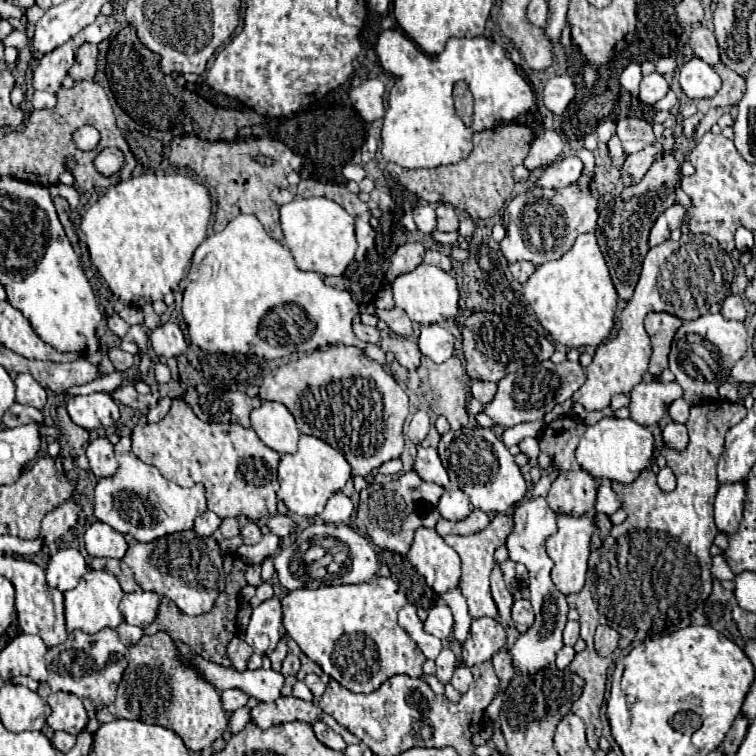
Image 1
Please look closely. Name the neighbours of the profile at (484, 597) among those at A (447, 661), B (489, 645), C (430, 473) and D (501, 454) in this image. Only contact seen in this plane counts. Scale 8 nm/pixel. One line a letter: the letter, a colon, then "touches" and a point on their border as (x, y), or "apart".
A: apart
B: touches (484, 616)
C: apart
D: touches (500, 513)

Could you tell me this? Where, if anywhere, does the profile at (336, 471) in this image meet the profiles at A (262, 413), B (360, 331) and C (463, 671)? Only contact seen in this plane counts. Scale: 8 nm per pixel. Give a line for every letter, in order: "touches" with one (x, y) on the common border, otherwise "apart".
A: touches (296, 448)
B: apart
C: apart

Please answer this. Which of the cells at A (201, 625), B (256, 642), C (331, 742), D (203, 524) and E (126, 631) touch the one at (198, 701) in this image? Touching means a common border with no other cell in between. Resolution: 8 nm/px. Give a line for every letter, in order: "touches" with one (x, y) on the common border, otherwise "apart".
A: touches (170, 636)
B: apart
C: apart
D: apart
E: touches (137, 641)

